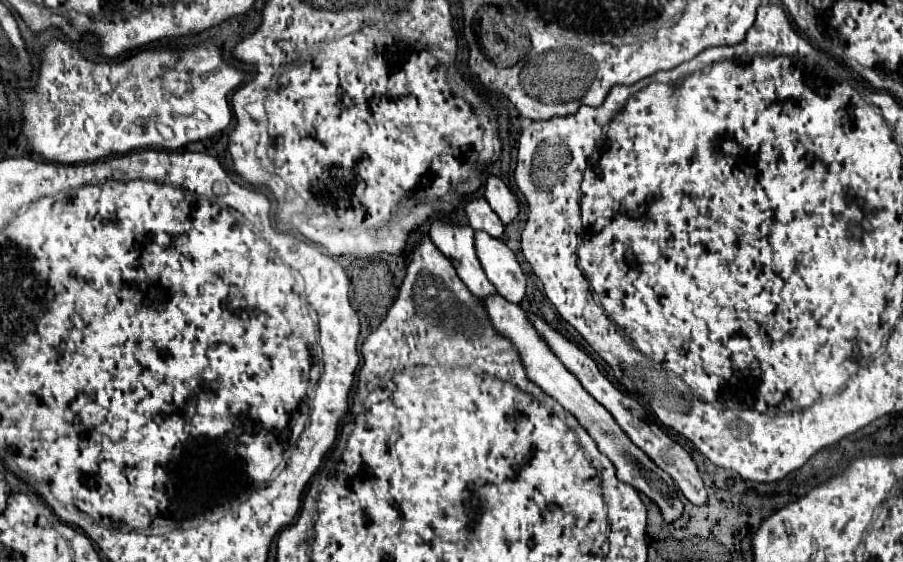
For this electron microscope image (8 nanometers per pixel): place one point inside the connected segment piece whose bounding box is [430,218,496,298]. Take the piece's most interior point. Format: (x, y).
(456, 241)

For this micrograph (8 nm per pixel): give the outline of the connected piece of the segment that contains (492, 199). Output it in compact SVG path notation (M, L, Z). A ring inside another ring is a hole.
M494 174L488 176L486 188L484 188L484 198L488 200L488 204L492 206L492 210L500 216L500 220L504 224L508 224L510 220L516 218L518 202L516 202L514 194L508 190L508 186L498 176L494 176Z

